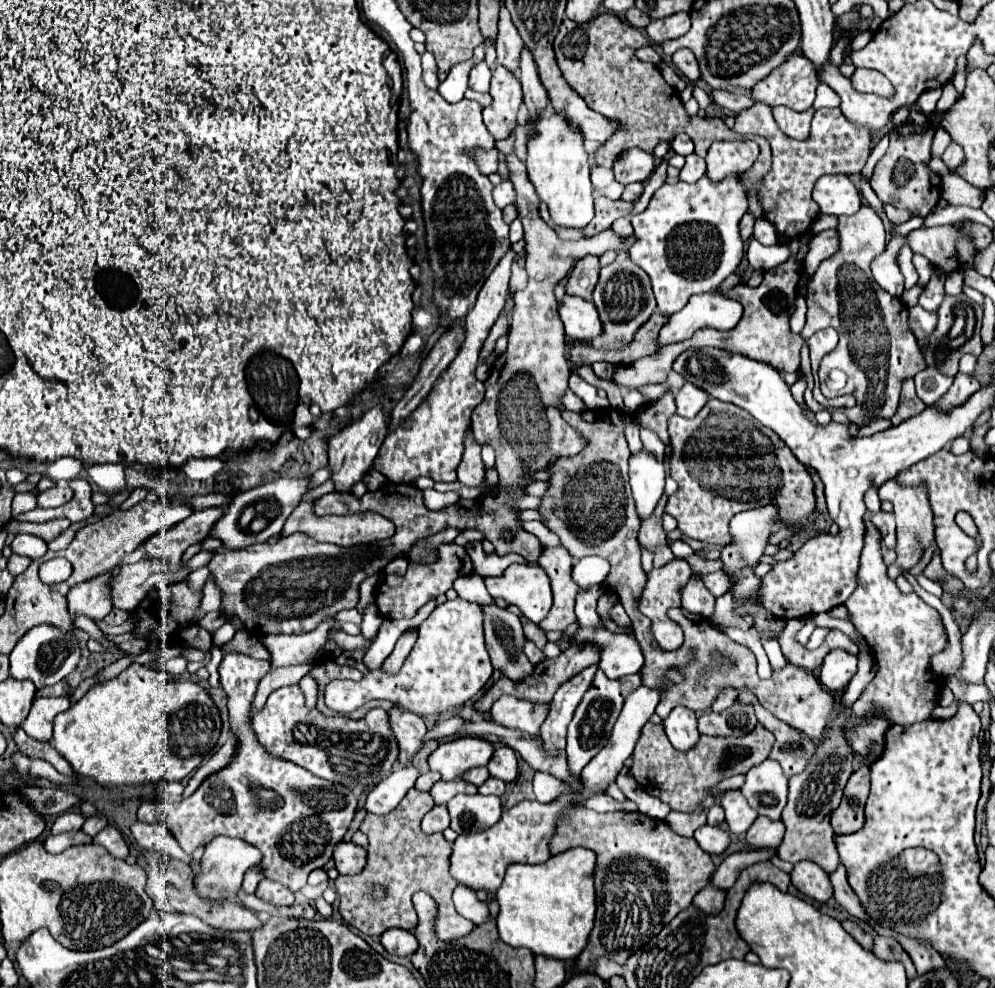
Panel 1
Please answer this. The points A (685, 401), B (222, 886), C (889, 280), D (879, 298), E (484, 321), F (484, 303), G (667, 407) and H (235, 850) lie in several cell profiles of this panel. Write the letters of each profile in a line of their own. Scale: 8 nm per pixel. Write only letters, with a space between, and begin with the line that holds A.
A
B H
C
D
E F
G

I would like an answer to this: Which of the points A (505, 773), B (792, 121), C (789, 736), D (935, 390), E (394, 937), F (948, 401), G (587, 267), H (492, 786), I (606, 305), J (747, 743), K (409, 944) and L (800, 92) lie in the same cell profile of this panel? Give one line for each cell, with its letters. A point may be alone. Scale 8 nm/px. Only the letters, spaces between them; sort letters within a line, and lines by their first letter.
A
B
C
D
E K
F
G
H
I
J
L

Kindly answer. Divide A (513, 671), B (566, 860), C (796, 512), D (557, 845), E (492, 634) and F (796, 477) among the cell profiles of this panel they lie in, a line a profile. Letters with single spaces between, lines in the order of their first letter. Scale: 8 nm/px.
A E
B
C F
D

